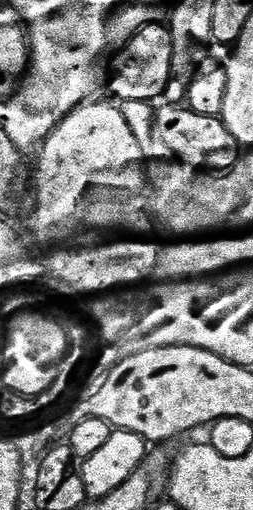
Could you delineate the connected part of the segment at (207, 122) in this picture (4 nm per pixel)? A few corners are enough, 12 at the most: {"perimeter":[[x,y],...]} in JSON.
{"perimeter":[[163,103],[154,135],[179,164],[221,174],[236,142],[221,118]]}

